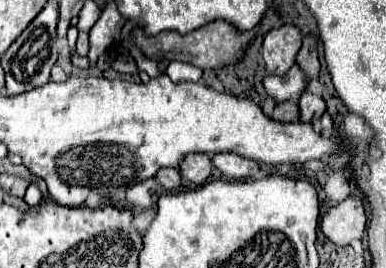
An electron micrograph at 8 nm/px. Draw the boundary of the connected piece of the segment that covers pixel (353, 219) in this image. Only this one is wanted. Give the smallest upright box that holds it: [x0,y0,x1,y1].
[320,195,366,247]

